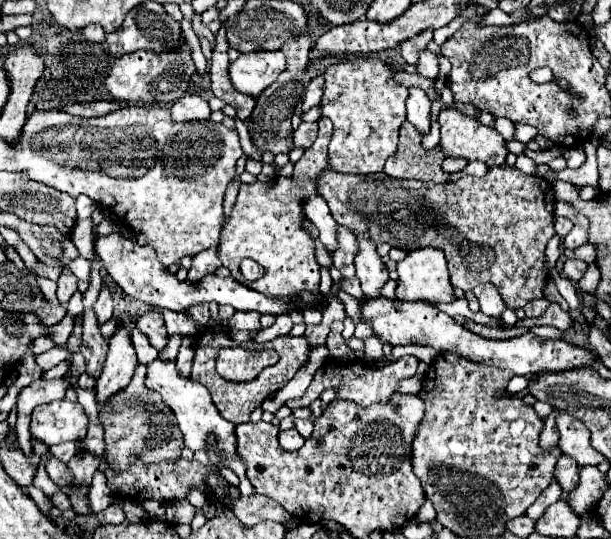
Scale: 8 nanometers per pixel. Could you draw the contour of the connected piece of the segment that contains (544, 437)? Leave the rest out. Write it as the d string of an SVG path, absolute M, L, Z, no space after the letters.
M554 409L546 419L544 419L544 431L540 433L540 445L542 449L552 449L558 445L558 433L556 433L556 417L560 409Z

